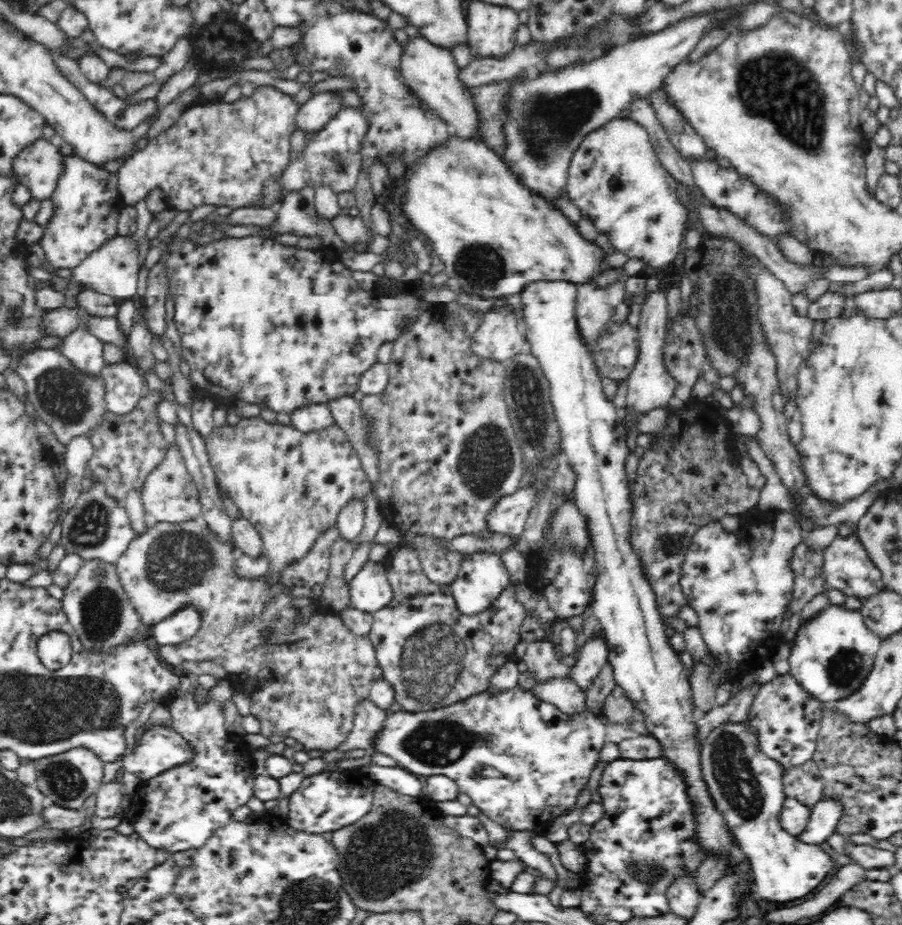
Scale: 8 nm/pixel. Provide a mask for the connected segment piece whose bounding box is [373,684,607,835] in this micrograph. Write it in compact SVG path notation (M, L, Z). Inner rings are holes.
M518 684L510 690L485 691L436 710L390 712L373 751L391 756L398 767L417 776L441 774L451 778L459 792L471 798L471 804L507 831L528 830L542 835L555 818L572 812L600 762L606 741L602 714L596 714L590 707L566 714Z

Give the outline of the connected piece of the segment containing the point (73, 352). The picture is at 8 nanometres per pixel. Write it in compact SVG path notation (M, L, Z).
M81 321L78 328L61 340L60 351L76 367L92 374L100 374L107 362L104 360L105 342L100 340L86 321Z

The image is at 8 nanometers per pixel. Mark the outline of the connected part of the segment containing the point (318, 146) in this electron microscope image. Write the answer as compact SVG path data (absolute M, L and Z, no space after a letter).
M347 107L340 110L336 118L332 118L324 129L315 132L302 154L294 156L294 162L288 166L288 170L280 178L282 189L284 189L282 196L289 190L302 188L304 185L312 185L316 188L320 183L330 185L337 195L353 191L362 165L360 152L364 148L364 138L369 130L370 121L362 109Z

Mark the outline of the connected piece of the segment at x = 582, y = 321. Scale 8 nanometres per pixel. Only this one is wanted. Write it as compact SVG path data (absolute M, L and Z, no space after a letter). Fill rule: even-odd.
M630 258L617 269L616 280L604 288L592 280L577 284L576 319L584 339L590 343L590 349L593 350L597 336L602 335L604 326L614 316L616 306L622 304L626 280L637 276L642 269L647 270L643 262Z

